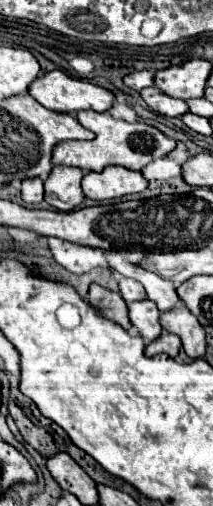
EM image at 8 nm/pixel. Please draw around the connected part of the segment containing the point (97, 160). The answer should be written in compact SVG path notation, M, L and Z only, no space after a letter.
M92 110L78 112L76 116L78 116L78 122L82 122L84 128L90 128L96 134L96 138L90 140L90 142L58 144L58 148L54 148L54 164L78 166L82 170L102 170L104 166L116 164L116 166L124 166L128 170L142 170L152 160L164 158L176 148L176 140L164 136L158 128L142 124L142 122L130 124L130 122L114 120L110 116L110 112L98 114L98 112L92 112Z

